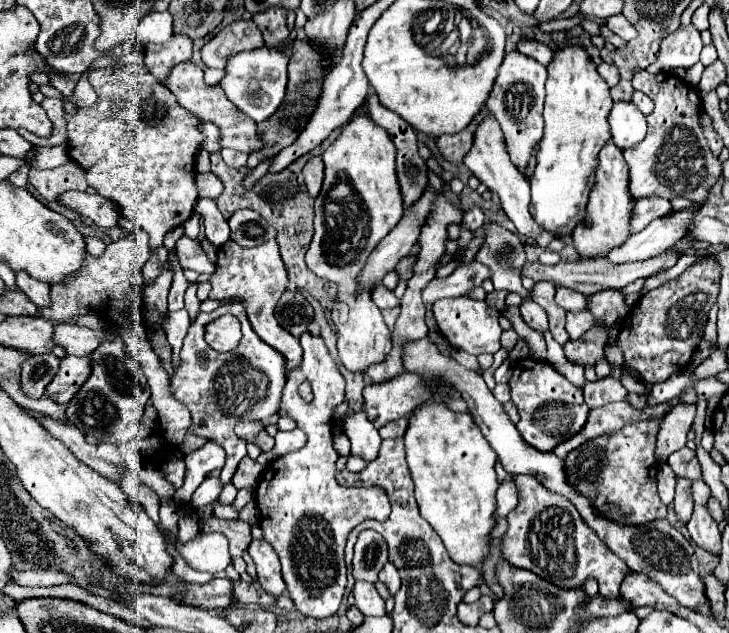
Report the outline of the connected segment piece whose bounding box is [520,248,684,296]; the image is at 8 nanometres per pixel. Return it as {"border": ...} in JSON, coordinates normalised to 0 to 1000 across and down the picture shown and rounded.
{"border":[[[922,392],[905,404],[897,404],[889,411],[875,411],[867,417],[840,417],[834,411],[790,411],[790,414],[765,414],[763,420],[749,420],[743,414],[724,414],[724,417],[719,417],[719,423],[713,423],[713,433],[716,433],[716,439],[724,436],[733,445],[749,442],[749,445],[757,445],[760,452],[776,452],[776,455],[798,461],[801,468],[812,468],[812,464],[826,461],[831,455],[856,455],[875,439],[889,439],[889,436],[897,436],[903,430],[919,427],[936,401],[938,401],[936,395]]]}

